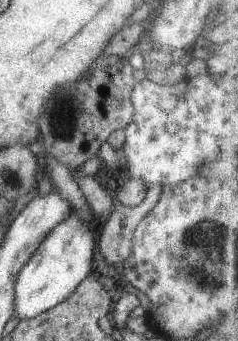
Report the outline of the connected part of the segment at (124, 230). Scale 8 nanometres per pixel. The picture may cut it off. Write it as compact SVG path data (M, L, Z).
M149 185L146 193L140 199L139 204L133 208L127 208L118 203L113 192L107 191L112 199L112 211L109 220L101 226L99 242L97 242L100 255L107 264L120 267L122 262L130 255L132 251L132 236L135 227L143 216L151 210L154 204L157 204L162 185Z

